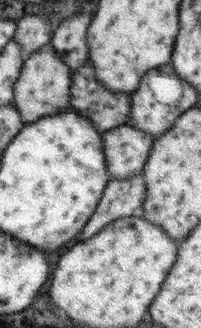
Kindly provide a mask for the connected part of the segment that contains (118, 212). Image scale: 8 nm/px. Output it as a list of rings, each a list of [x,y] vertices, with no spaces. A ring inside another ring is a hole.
[[[141,174],[128,181],[110,180],[94,216],[88,220],[88,224],[75,240],[86,240],[116,219],[137,214],[144,204],[146,195],[147,186]]]

